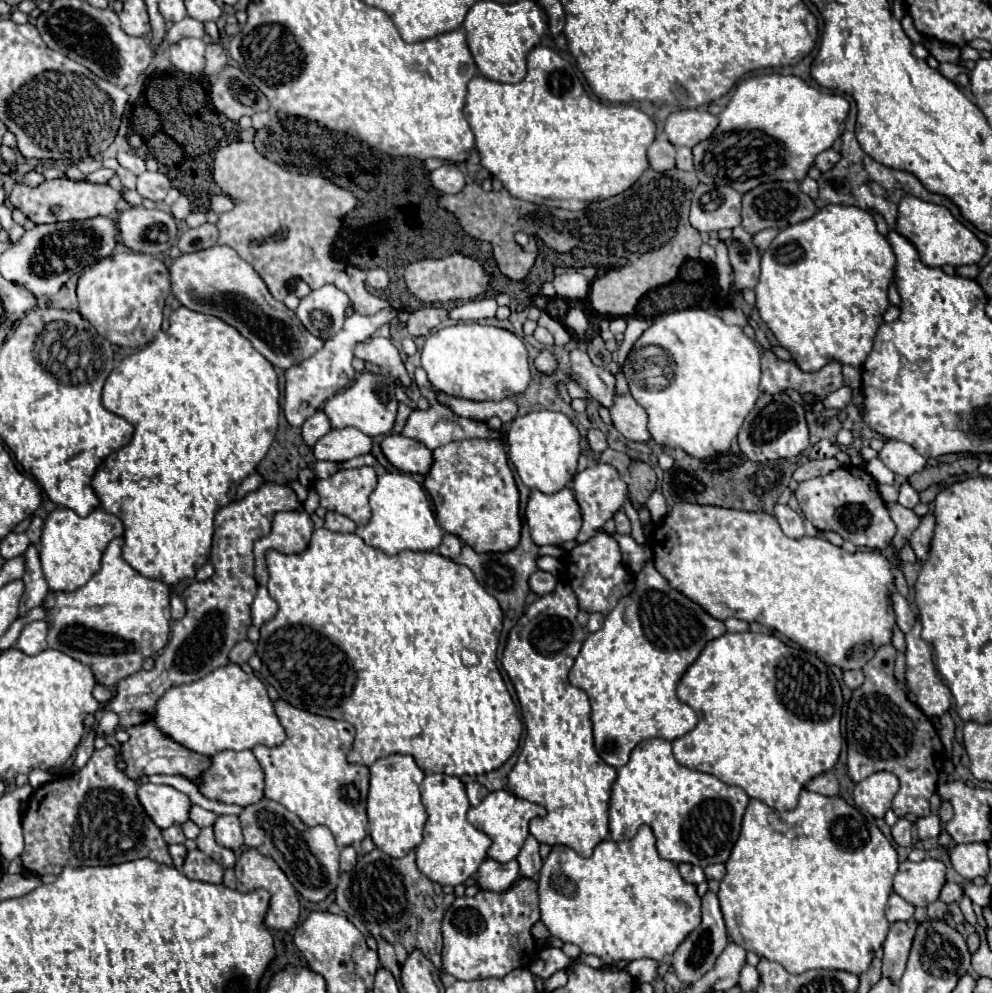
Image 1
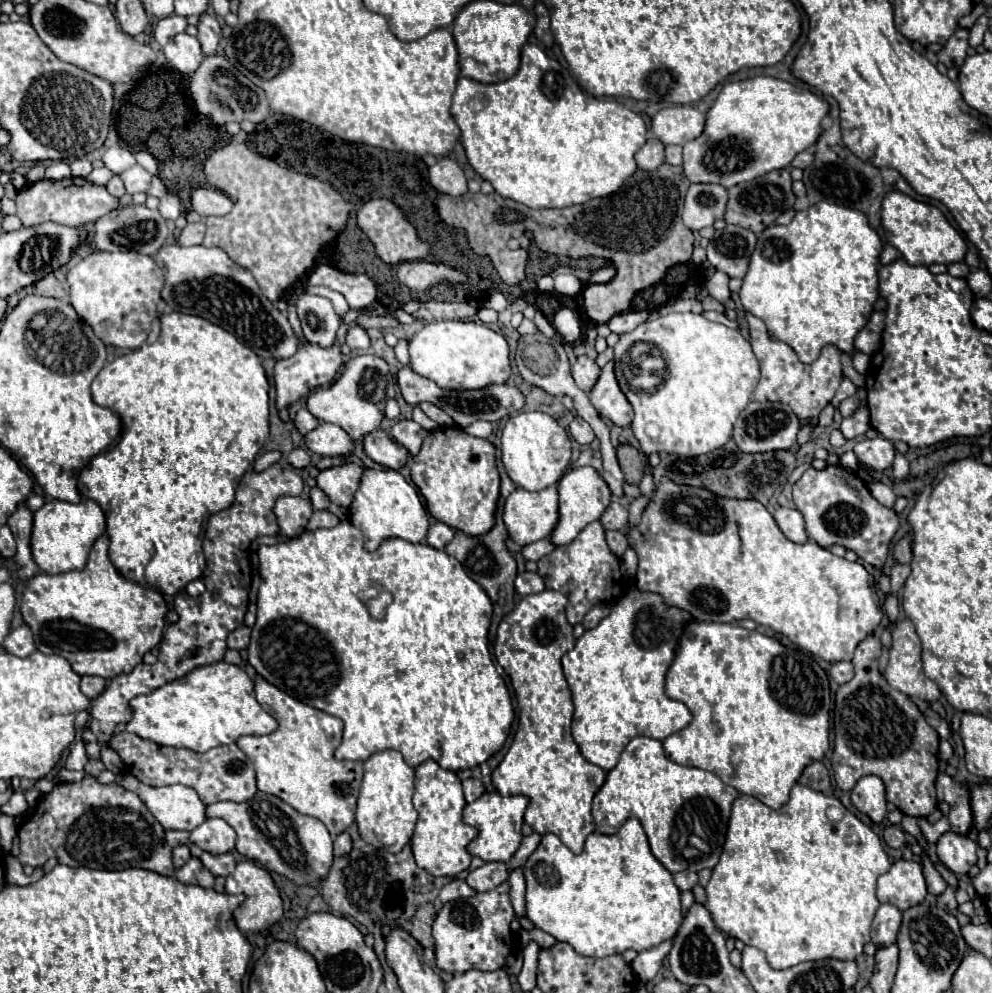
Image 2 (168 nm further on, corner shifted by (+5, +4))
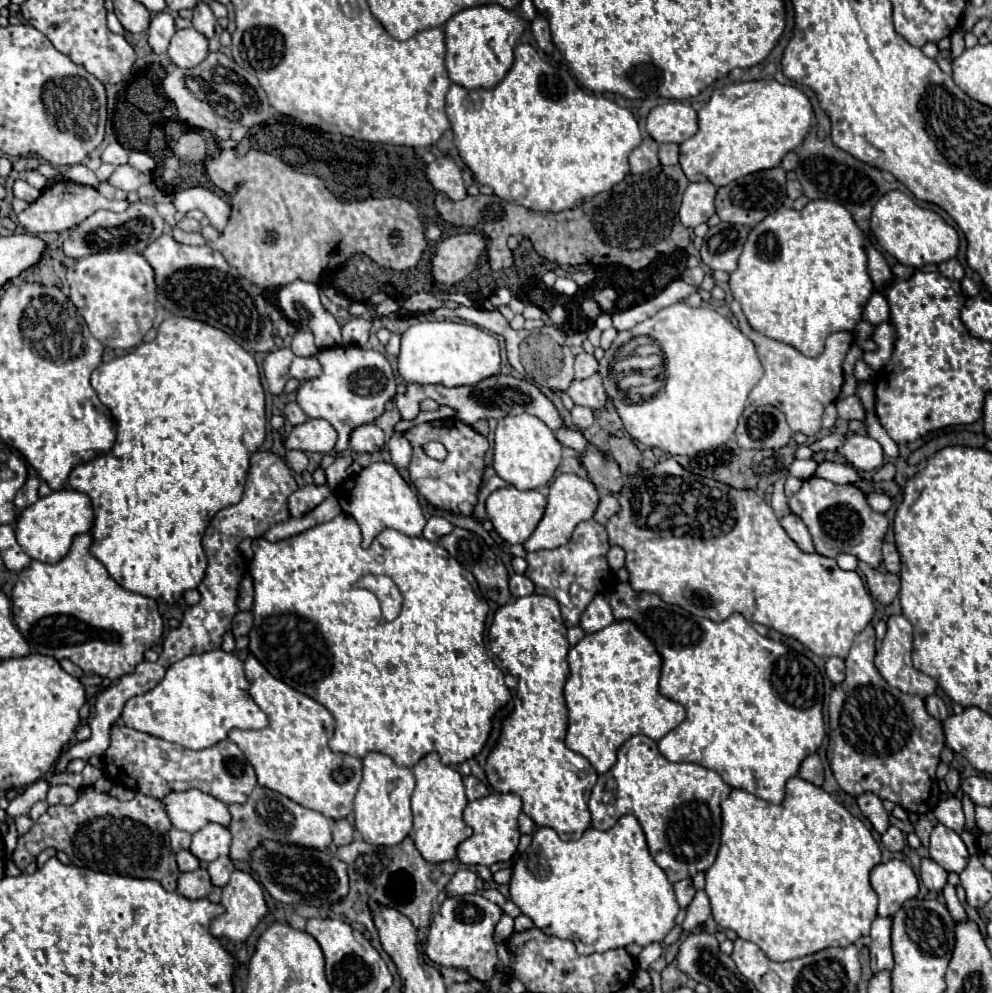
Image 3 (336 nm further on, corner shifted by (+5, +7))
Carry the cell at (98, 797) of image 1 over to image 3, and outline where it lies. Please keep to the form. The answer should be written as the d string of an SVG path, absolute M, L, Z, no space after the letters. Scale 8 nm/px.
M87 787L75 805L49 807L47 813L41 815L37 823L19 837L13 851L13 861L21 871L25 871L25 867L35 861L43 849L55 847L65 851L65 855L77 867L127 875L135 879L155 879L167 891L175 891L179 869L175 863L175 853L167 841L169 829L171 821L161 801L143 793L137 793L131 801L119 801Z

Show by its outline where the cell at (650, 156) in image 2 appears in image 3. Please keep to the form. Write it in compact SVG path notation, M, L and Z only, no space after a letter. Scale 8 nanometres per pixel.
M645 137L643 143L637 149L633 149L629 155L631 173L645 173L649 169L655 169L659 165L657 149L659 149L659 145L651 137Z

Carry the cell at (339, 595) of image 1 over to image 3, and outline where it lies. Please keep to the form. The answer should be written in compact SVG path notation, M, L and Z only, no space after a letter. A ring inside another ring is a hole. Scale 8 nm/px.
M341 513L335 519L321 523L321 525L315 525L315 527L295 535L295 537L275 541L275 543L261 537L261 539L255 539L251 543L251 547L255 553L253 561L251 561L251 577L253 577L253 587L255 587L255 603L253 603L255 625L249 633L249 649L273 677L281 679L283 683L309 695L311 699L319 701L321 705L325 705L329 709L329 713L335 717L335 733L329 739L331 751L347 753L347 755L359 757L359 759L365 757L369 751L377 751L377 753L389 755L401 767L413 767L421 757L425 757L431 751L437 751L445 765L459 765L459 763L475 757L483 749L483 745L489 737L489 731L491 731L493 715L499 707L503 707L511 699L511 693L505 685L503 671L487 655L487 649L483 643L485 615L489 611L489 605L481 597L479 589L475 587L475 577L467 569L463 569L441 545L431 543L425 537L407 537L395 529L383 529L375 537L371 547L363 549L361 547L361 531L359 531L357 521L351 515ZM367 573L391 577L395 581L395 585L399 587L399 591L403 593L403 611L395 621L379 623L379 613L375 613L375 609L369 609L369 593L353 587L357 583L357 579L361 579Z

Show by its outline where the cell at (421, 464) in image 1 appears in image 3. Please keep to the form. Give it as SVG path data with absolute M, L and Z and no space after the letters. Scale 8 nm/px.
M375 423L359 425L349 437L349 445L357 453L375 453L385 447L385 435Z

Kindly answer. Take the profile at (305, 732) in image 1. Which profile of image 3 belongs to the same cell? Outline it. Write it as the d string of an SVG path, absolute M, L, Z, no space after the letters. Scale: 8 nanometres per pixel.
M251 653L245 659L245 675L251 685L249 693L267 715L269 725L261 731L231 729L227 739L239 745L247 761L251 761L259 785L273 789L307 809L319 811L329 819L347 817L353 811L353 797L361 781L361 759L333 753L327 747L335 727L333 715L315 699L275 679Z

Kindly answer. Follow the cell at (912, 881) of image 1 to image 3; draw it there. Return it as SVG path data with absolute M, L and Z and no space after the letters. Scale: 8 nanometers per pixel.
M891 859L887 863L879 863L871 871L871 887L879 897L879 917L889 917L907 901L913 899L919 891L919 881L913 869L901 861Z

